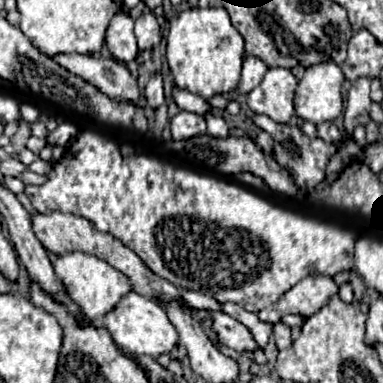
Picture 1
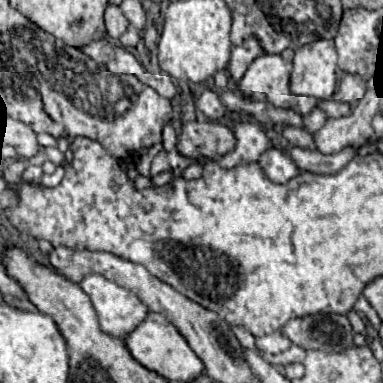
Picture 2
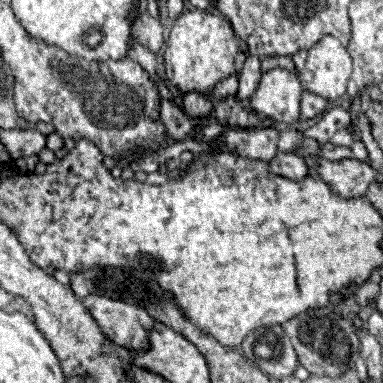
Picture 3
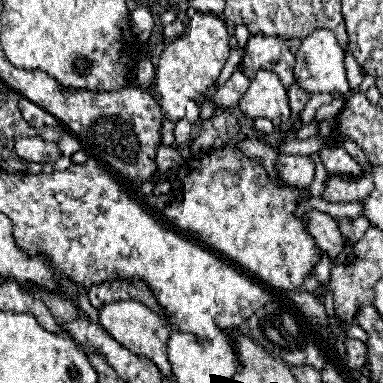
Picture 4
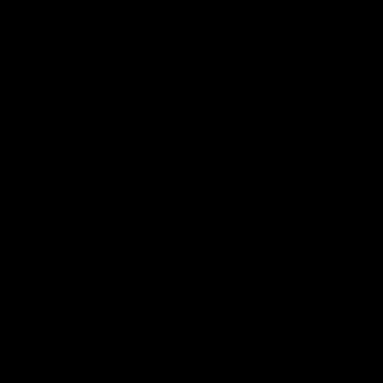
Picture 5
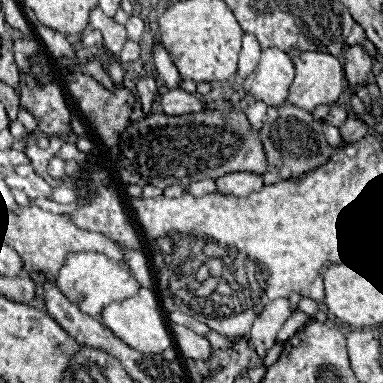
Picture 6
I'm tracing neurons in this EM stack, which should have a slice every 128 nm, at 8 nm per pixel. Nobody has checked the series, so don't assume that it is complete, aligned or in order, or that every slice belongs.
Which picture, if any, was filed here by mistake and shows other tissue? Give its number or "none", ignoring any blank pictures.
none

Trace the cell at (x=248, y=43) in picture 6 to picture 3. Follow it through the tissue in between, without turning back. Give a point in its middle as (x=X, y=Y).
(x=250, y=79)

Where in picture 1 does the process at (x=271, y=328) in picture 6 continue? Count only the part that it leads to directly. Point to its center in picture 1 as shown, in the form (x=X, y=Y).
(x=283, y=335)

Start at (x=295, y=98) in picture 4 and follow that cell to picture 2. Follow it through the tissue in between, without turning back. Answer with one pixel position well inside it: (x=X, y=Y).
(x=334, y=110)

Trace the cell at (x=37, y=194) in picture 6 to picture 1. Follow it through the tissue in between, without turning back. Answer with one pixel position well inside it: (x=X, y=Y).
(x=10, y=168)

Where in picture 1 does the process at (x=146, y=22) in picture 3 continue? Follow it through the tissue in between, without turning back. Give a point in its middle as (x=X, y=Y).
(x=120, y=34)

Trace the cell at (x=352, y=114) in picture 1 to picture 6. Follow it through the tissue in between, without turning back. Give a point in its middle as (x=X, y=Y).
(x=358, y=64)

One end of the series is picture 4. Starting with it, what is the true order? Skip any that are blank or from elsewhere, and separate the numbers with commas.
4, 3, 2, 1, 6

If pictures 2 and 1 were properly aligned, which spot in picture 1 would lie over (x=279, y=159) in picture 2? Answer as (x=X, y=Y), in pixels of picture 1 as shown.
(x=259, y=175)

